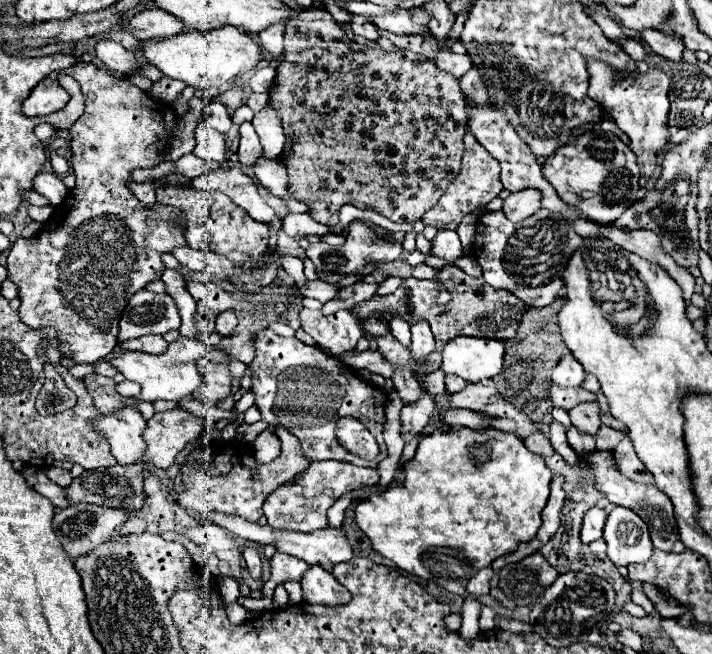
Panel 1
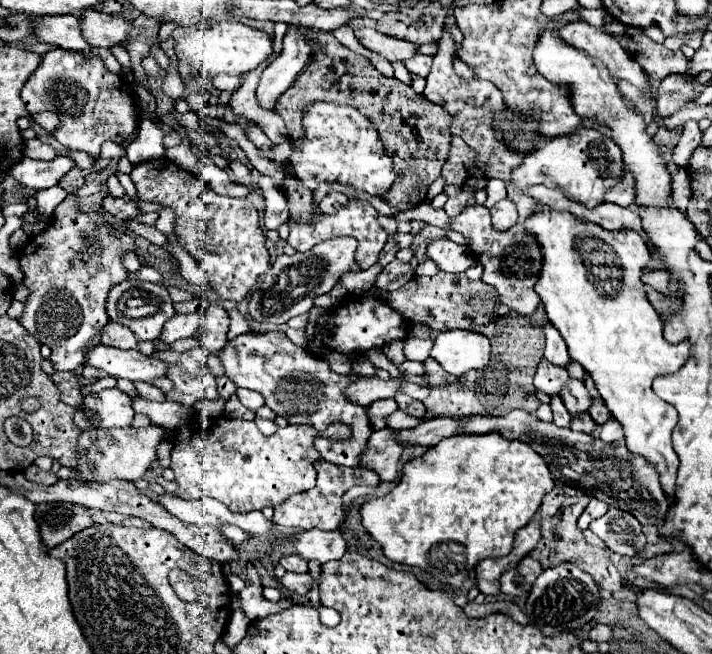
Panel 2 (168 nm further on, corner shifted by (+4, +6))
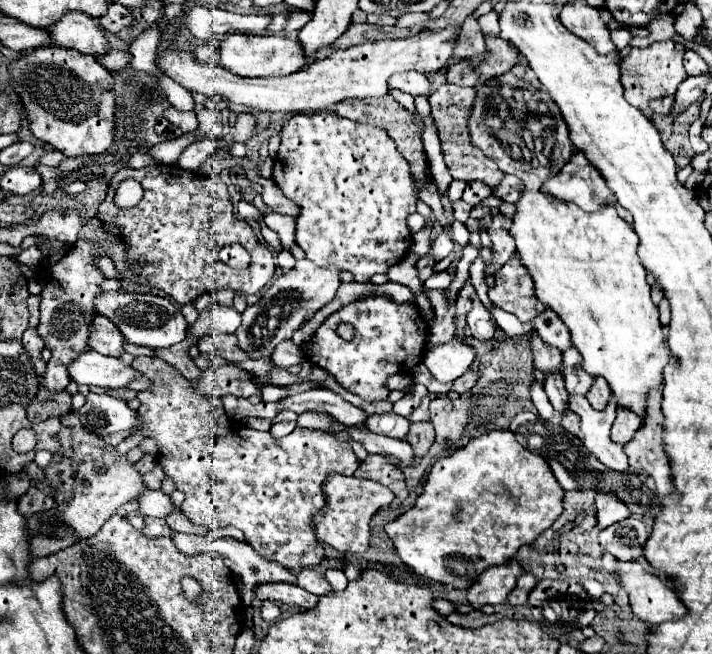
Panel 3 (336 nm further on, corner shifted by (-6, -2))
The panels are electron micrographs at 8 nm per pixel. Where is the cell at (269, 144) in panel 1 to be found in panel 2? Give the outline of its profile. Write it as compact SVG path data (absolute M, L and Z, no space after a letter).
M290 26L284 36L284 48L280 56L262 72L256 96L260 104L268 110L274 110L280 94L290 88L292 80L300 74L300 70L308 64L312 56L312 44L308 44L308 36L304 36L304 32L310 30Z

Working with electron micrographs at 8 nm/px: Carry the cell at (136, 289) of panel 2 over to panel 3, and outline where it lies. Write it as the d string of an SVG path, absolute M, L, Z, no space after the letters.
M104 292L96 300L98 314L110 318L118 330L124 334L124 338L130 344L136 346L148 346L148 348L170 348L186 338L186 320L180 314L178 306L162 296L154 294L134 294L134 292Z

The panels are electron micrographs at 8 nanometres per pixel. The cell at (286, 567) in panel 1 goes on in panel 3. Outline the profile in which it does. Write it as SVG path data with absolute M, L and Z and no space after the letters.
M314 568L300 570L300 572L296 574L296 584L302 586L302 588L306 588L308 592L318 594L318 596L328 594L328 592L332 590L330 584L328 584L328 580L326 580L318 570L314 570Z

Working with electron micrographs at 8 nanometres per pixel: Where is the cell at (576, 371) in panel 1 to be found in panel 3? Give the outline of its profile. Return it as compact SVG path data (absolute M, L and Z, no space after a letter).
M548 308L542 312L542 316L538 316L538 320L534 320L534 328L546 344L556 346L560 352L566 352L572 346L566 324L562 324L562 320L558 320L558 316L554 316L554 312Z

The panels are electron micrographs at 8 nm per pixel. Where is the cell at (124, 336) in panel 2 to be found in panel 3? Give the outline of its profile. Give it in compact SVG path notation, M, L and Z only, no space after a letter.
M96 316L94 318L94 328L90 334L90 348L106 354L106 356L120 356L124 352L124 336L120 334L120 330L104 316Z

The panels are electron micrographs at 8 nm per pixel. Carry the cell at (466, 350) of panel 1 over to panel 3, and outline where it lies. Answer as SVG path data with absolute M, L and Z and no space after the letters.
M454 338L448 344L436 346L424 354L424 364L438 382L452 382L466 374L476 360L476 350L466 342Z

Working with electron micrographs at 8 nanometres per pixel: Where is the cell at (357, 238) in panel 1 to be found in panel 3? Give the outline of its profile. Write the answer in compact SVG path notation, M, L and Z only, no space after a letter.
M300 260L292 270L282 274L278 280L274 280L272 286L266 288L262 298L248 306L242 312L242 324L236 330L238 344L250 354L250 358L262 358L266 354L272 354L274 346L286 338L292 338L292 334L304 326L322 306L334 300L338 288L340 288L340 270L334 266L320 268L312 264L310 260Z

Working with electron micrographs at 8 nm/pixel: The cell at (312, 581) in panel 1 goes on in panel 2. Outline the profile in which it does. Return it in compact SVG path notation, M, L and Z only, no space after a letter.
M286 572L282 578L280 578L280 584L290 590L290 592L296 592L296 594L308 594L308 590L312 588L312 576L306 572L306 574L296 574L296 572Z

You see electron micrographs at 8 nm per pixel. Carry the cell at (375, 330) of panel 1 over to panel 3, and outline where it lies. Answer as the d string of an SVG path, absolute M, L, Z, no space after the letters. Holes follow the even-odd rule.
M368 296L362 300L350 302L344 308L340 308L338 312L334 312L332 316L328 316L326 322L318 328L318 332L314 332L314 336L302 346L302 350L310 358L310 362L314 362L316 366L330 372L342 388L346 388L366 400L382 400L390 394L390 390L386 388L386 378L394 372L408 372L412 366L416 366L420 362L424 340L426 340L426 320L424 320L424 316L420 316L418 306L408 304L408 302L396 304L386 296ZM342 322L352 324L352 328L354 328L352 340L344 340L338 336L336 330Z

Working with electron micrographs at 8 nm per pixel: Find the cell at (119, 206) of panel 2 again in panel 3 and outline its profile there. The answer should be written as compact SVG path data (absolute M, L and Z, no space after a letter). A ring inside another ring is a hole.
M146 166L140 170L122 168L110 182L104 206L98 210L102 224L112 222L130 244L130 262L142 274L136 280L156 286L170 294L178 304L194 302L204 292L232 288L238 294L258 294L274 276L276 262L268 246L260 244L254 228L234 214L230 194L218 178L198 176L180 166ZM134 178L144 188L144 198L136 208L118 208L114 204L116 188L122 180ZM238 242L248 248L252 262L246 270L232 270L220 262L218 252L224 244Z

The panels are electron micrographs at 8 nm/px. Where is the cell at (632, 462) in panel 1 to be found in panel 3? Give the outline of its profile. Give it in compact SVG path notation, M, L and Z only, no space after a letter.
M618 408L618 414L616 414L616 420L614 420L610 436L618 444L628 444L632 440L632 436L636 434L638 426L642 426L638 416L634 416L632 412L626 412L624 408Z

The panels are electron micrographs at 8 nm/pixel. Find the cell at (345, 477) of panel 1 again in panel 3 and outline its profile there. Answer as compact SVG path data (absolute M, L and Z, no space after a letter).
M330 474L324 482L324 494L326 504L314 514L314 534L318 540L334 546L338 552L366 552L368 540L370 540L370 518L376 510L388 506L394 500L394 494L374 482L374 480L362 480L356 476L342 476L342 474Z

